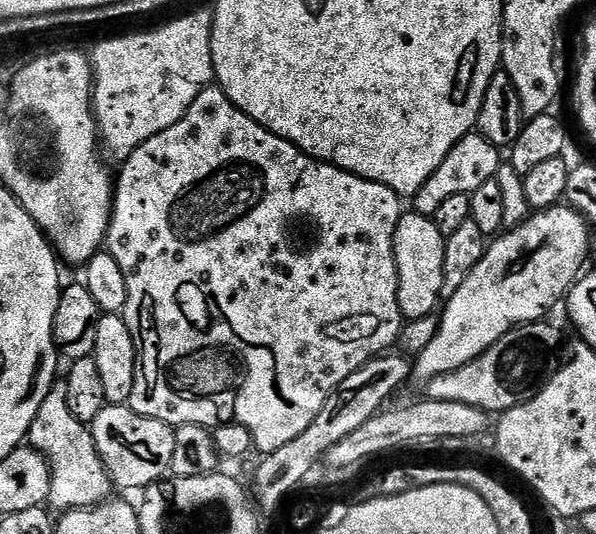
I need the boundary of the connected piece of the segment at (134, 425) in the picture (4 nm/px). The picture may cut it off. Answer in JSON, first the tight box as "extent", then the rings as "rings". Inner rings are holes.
{"extent":[93,404,180,485],"rings":[[[108,404],[99,412],[93,425],[95,446],[103,459],[106,472],[114,480],[116,477],[127,485],[151,485],[154,481],[162,482],[175,461],[175,453],[177,457],[180,452],[180,438],[176,430],[171,430],[165,422],[158,421],[155,417],[146,417],[143,413],[134,413],[127,408],[131,407],[126,404]]]}

